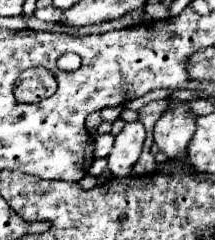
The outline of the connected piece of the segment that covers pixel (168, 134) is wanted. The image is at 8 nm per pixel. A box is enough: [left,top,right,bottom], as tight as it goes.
[155,102,195,160]

